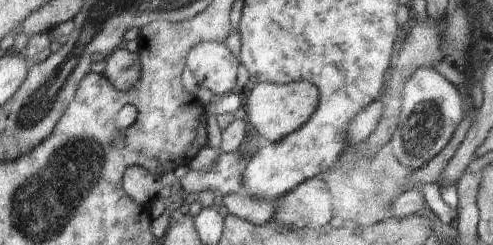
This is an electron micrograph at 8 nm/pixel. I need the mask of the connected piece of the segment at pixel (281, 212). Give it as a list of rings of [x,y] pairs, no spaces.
[[[313,177],[298,184],[275,200],[272,218],[279,226],[292,229],[321,228],[332,219],[332,199],[328,186],[322,179]]]

